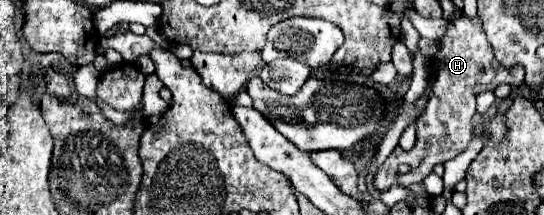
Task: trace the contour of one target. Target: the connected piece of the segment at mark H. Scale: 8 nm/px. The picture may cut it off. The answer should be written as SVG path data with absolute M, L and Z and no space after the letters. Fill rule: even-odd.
M460 17L456 21L448 23L448 31L444 39L440 41L438 55L430 61L430 75L432 75L432 93L426 103L424 113L420 115L416 127L418 127L418 141L410 151L404 151L396 147L390 157L384 161L384 165L374 175L374 189L384 193L394 183L400 183L404 187L422 183L434 169L436 163L444 163L448 159L454 159L458 153L462 153L470 139L468 139L468 123L472 123L476 113L476 95L480 91L494 91L500 83L510 83L514 87L522 85L524 71L520 67L512 67L510 75L496 75L498 63L494 61L492 47L486 43L484 31L480 31L480 19L468 19ZM398 165L410 165L410 173L400 175L398 179Z

